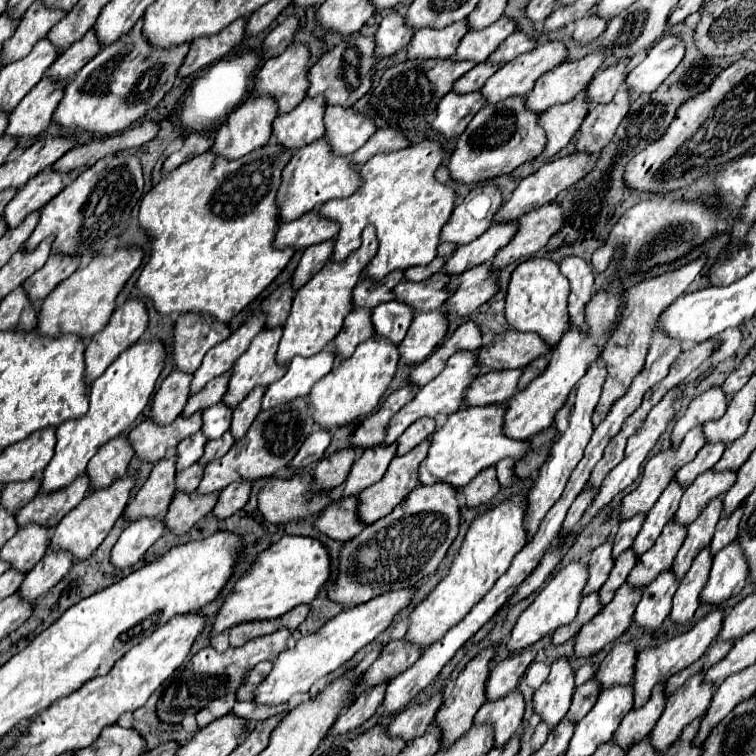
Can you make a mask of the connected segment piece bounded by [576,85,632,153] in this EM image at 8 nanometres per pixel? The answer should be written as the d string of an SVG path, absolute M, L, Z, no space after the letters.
M622 85L610 103L602 103L594 107L594 113L588 113L580 127L580 137L576 141L576 151L600 153L606 143L612 139L616 127L628 115L628 107L632 105L632 97L628 89Z

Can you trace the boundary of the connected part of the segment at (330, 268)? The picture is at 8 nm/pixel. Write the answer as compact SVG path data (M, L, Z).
M367 226L362 231L361 240L360 249L352 251L352 255L348 255L348 259L344 259L340 263L328 263L324 269L320 269L316 273L316 277L312 277L302 289L298 289L294 303L292 303L292 311L284 325L284 335L282 335L280 349L276 355L278 363L290 363L292 357L296 357L296 355L312 357L312 355L320 353L322 349L326 349L330 345L330 341L338 335L338 331L342 329L344 317L352 309L352 289L360 281L364 267L376 255L376 247L378 247L376 229L373 226Z

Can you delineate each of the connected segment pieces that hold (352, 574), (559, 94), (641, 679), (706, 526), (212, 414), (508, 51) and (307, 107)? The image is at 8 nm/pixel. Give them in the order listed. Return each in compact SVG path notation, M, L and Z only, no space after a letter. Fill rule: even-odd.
M434 483L432 487L418 485L390 515L364 527L360 535L344 543L336 567L336 583L326 587L328 599L344 607L356 607L386 591L414 587L438 569L458 535L458 525L460 507L456 489L448 487L448 483Z
M594 51L578 61L566 61L552 71L544 73L534 89L528 93L528 107L536 113L544 113L556 103L566 103L588 87L594 73L602 67L606 51Z
M712 607L712 611L702 617L692 629L684 631L684 633L678 633L674 635L672 639L660 643L660 645L654 645L654 647L646 647L642 649L642 653L638 655L638 661L636 661L636 673L634 673L634 707L642 707L650 693L652 693L652 687L660 681L660 679L668 679L670 675L682 671L684 667L692 665L694 661L698 661L704 651L712 645L712 641L718 637L720 629L722 629L722 619L724 619L724 611L718 609L718 607Z
M714 497L706 505L706 509L700 513L700 517L694 523L688 525L688 537L686 537L684 545L680 547L680 551L674 559L674 565L672 565L678 579L682 579L686 575L686 571L690 569L692 559L700 553L700 549L704 549L712 541L716 523L720 521L720 517L724 513L722 505L724 505L722 497Z
M220 401L204 411L202 431L208 439L218 439L224 435L224 431L230 429L230 421L232 421L232 407Z
M514 31L510 37L506 37L506 39L500 43L500 47L488 57L488 61L492 61L492 63L502 63L502 65L504 65L504 63L512 61L514 57L518 57L518 55L522 55L522 53L526 53L526 51L532 51L536 45L538 45L536 39L528 37L528 35L522 33L522 31Z
M304 97L298 107L274 121L274 137L286 149L300 149L324 137L324 111L324 97Z

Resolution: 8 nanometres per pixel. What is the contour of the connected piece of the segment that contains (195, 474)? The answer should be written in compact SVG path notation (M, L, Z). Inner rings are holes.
M194 463L192 467L180 471L176 475L176 489L178 491L196 491L202 475L204 475L204 469L206 465L200 465L200 463Z

